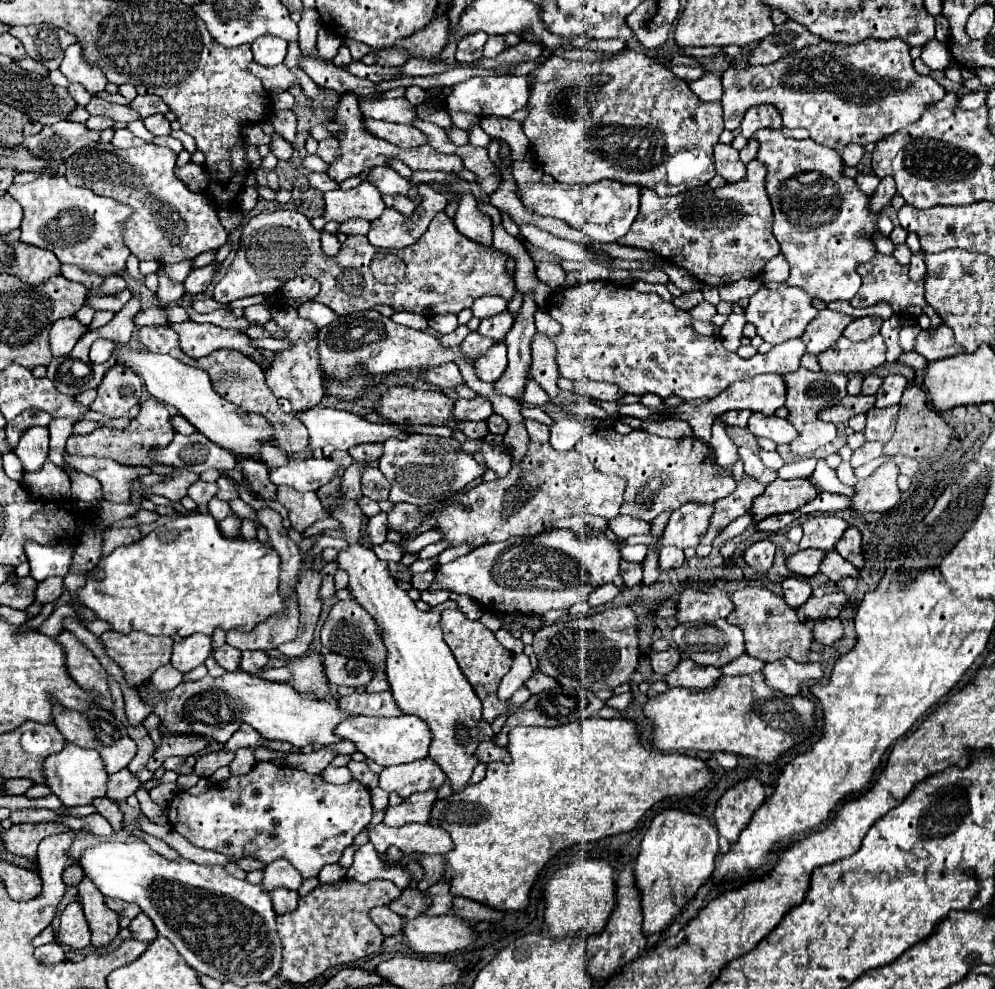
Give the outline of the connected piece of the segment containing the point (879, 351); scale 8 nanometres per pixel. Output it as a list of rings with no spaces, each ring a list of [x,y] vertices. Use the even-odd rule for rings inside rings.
[[[874,336],[864,342],[850,342],[840,338],[834,348],[820,354],[820,366],[826,374],[844,372],[844,374],[868,374],[878,366],[884,366],[886,344],[882,336]]]

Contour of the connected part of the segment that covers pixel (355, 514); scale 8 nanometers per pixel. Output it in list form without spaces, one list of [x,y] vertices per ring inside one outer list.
[[[362,462],[350,464],[340,484],[340,498],[330,506],[328,512],[330,518],[340,522],[340,530],[344,532],[344,540],[348,542],[348,548],[338,554],[338,564],[350,576],[350,594],[378,622],[382,630],[384,644],[388,648],[386,672],[396,704],[402,708],[404,714],[414,714],[430,726],[430,758],[436,760],[436,764],[442,768],[452,790],[460,792],[468,784],[472,770],[478,764],[474,754],[478,742],[492,740],[494,734],[490,724],[482,724],[482,702],[474,694],[470,682],[458,668],[454,654],[442,638],[442,630],[438,626],[440,612],[420,612],[408,592],[404,592],[390,576],[388,562],[378,560],[374,550],[362,548],[360,544],[364,514],[358,506],[358,500],[362,498],[360,472],[364,466],[366,464]]]

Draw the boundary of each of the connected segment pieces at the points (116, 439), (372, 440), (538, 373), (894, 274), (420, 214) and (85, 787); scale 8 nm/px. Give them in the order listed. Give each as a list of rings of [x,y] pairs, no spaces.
[[[146,400],[140,408],[140,414],[136,420],[132,420],[126,428],[122,430],[116,430],[116,428],[98,428],[90,434],[84,434],[84,436],[70,436],[68,442],[66,442],[66,452],[68,454],[74,454],[74,456],[98,456],[98,458],[112,458],[124,466],[148,466],[152,468],[152,472],[156,474],[172,474],[174,468],[172,466],[164,466],[164,464],[156,464],[152,462],[150,458],[150,452],[154,448],[162,448],[166,446],[168,442],[172,442],[174,438],[174,430],[172,430],[172,424],[170,424],[170,410],[160,404],[158,400]]]
[[[312,408],[302,414],[296,414],[304,426],[310,432],[310,448],[324,448],[326,444],[332,444],[336,450],[348,450],[356,444],[384,444],[388,438],[404,440],[406,432],[402,432],[398,426],[384,426],[384,424],[372,424],[362,416],[356,416],[346,410],[332,410],[332,408]]]
[[[540,332],[532,336],[532,368],[530,376],[547,392],[550,400],[559,393],[557,381],[560,378],[556,370],[556,346],[552,340]]]
[[[878,254],[876,258],[872,258],[870,262],[866,264],[860,264],[858,266],[858,274],[862,276],[862,286],[860,286],[860,292],[850,300],[850,304],[854,308],[866,308],[866,306],[872,306],[880,300],[888,302],[896,314],[904,314],[908,306],[922,306],[926,308],[926,300],[924,300],[924,282],[916,284],[908,278],[908,266],[900,266],[896,262],[894,256],[882,256]]]
[[[426,188],[422,196],[424,200],[412,218],[394,212],[394,208],[386,208],[382,216],[372,222],[368,240],[378,248],[406,248],[416,244],[416,240],[420,240],[420,236],[426,232],[430,220],[442,212],[448,202],[444,194],[438,194],[432,188]]]
[[[66,742],[66,748],[62,752],[46,758],[44,776],[48,780],[52,794],[56,794],[64,806],[88,806],[96,798],[106,796],[108,774],[106,774],[104,762],[100,760],[100,754],[96,750],[80,748],[72,742]]]

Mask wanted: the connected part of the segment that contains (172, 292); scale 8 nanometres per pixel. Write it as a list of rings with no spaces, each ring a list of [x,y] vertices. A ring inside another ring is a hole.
[[[162,266],[156,270],[156,274],[158,274],[158,282],[160,282],[156,294],[160,296],[160,302],[172,304],[172,302],[176,302],[180,296],[184,296],[184,286],[182,286],[180,282],[170,280],[166,274],[162,274]]]

